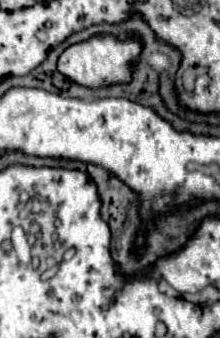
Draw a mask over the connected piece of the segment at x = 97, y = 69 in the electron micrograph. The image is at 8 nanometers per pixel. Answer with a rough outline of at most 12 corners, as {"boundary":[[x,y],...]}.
{"boundary":[[97,35],[65,49],[57,69],[83,87],[127,81],[135,37]]}

